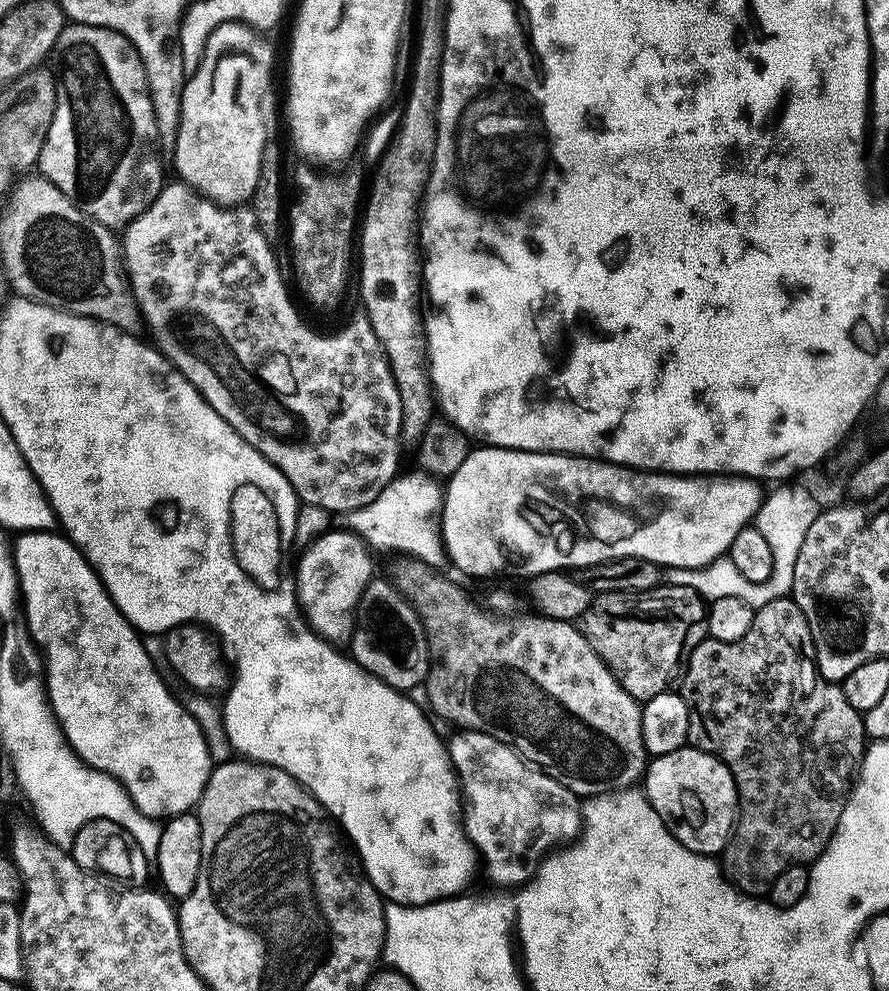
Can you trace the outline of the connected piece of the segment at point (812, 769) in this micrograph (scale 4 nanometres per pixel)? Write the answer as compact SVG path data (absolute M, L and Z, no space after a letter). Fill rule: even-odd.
M780 596L776 600L766 602L761 608L755 609L750 622L750 630L742 634L734 642L722 642L711 638L704 638L701 644L693 643L686 656L688 669L684 672L684 688L682 695L688 711L688 744L691 747L708 752L716 756L730 770L736 783L736 798L738 811L736 813L736 827L733 828L728 844L722 853L722 871L728 877L728 883L743 892L746 896L763 897L771 889L774 878L782 874L790 865L811 865L824 853L836 832L838 822L842 818L842 810L846 810L848 801L852 799L853 787L860 775L866 751L866 733L864 731L864 717L850 706L846 694L839 683L825 680L816 667L816 646L812 642L812 631L806 614L788 596Z

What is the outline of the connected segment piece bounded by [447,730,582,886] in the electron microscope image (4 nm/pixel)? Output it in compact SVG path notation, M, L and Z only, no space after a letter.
M460 730L455 734L457 736L453 740L447 741L447 746L448 753L452 755L452 764L458 771L463 793L466 795L467 808L463 813L462 823L468 839L479 850L483 863L484 860L488 863L488 872L498 883L523 885L530 876L528 863L531 860L539 861L550 849L567 841L571 832L574 834L581 829L581 801L576 793L529 764L512 745L505 744L503 740L496 740L484 732Z

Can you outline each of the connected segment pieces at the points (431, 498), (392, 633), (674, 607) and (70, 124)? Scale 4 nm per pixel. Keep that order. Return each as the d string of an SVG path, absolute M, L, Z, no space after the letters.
M419 471L416 472L411 475L397 475L379 492L378 498L347 513L345 525L371 547L396 548L395 551L399 553L442 570L450 562L444 549L441 524L444 492L434 482L424 483L425 477Z
M373 578L364 588L360 595L360 607L354 621L350 647L351 659L391 688L411 690L425 683L430 657L424 622L408 603L408 597L396 589L391 579Z
M668 584L659 588L652 588L649 592L605 592L597 595L595 599L589 603L587 610L580 615L578 627L582 635L586 638L586 642L590 642L590 646L594 650L594 654L598 654L598 658L602 658L602 662L614 674L614 678L625 688L638 702L647 702L650 698L657 696L659 692L665 691L669 687L668 679L672 676L672 671L676 668L676 663L681 663L682 657L686 652L686 645L689 643L688 631L695 626L696 623L703 621L706 616L706 601L703 596L690 586L682 586L681 584Z
M69 23L62 30L56 48L64 63L64 77L61 75L58 80L56 109L40 151L39 171L66 198L73 200L84 215L107 228L123 229L155 202L166 183L156 153L156 115L147 94L144 63L136 47L123 34L93 24Z

